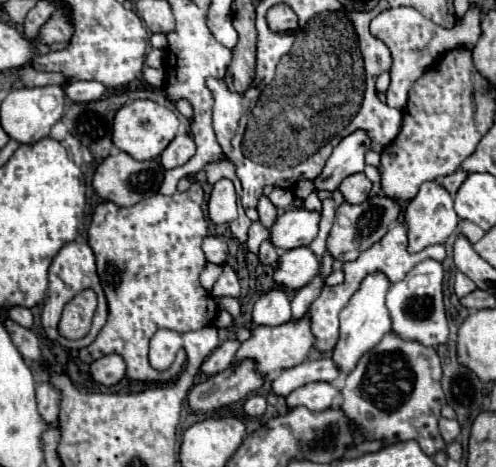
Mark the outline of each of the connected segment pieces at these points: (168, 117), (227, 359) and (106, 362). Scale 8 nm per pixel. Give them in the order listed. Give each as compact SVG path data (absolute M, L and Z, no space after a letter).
M138 99L138 101L130 103L130 105L124 105L116 113L112 131L114 131L112 141L120 151L128 153L136 161L156 159L166 149L166 145L176 137L176 133L178 133L178 117L170 109L166 109L166 107L162 107L162 105L154 103L154 101Z
M236 339L224 341L224 343L202 363L200 371L202 371L204 375L216 375L216 373L228 369L228 367L232 365L232 361L234 361L234 353L236 353L238 347L240 347L240 343L238 343Z
M106 355L90 365L92 379L102 385L116 385L124 377L124 373L126 365L124 359L120 359L120 355Z

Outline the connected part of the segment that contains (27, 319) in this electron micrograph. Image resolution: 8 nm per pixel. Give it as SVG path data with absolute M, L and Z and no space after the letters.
M12 307L12 309L8 309L8 317L10 317L12 321L16 321L18 325L26 327L26 329L32 327L32 313L30 313L30 309L26 309L26 307Z

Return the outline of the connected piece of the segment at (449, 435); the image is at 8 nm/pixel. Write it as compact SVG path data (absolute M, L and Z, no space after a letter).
M440 419L440 435L444 437L446 443L456 441L456 437L460 435L460 425L456 419Z

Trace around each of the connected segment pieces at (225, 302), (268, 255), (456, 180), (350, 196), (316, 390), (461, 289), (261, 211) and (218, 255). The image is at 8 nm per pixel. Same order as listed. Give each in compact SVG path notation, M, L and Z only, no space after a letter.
M218 297L216 303L218 303L218 307L226 309L234 319L240 315L240 303L238 303L238 299L234 299L234 297Z
M264 241L264 243L260 245L260 251L258 251L258 253L260 253L258 259L260 259L260 263L264 263L264 265L274 265L274 263L278 261L278 251L276 251L276 247L272 247L270 241Z
M458 169L458 171L454 171L452 175L446 175L440 183L442 183L442 187L444 187L452 197L454 197L454 195L456 195L456 191L458 191L458 187L462 185L462 181L464 181L466 177L468 177L468 173Z
M354 173L340 183L340 193L342 193L344 201L352 203L352 205L366 201L370 189L372 189L372 183L366 179L364 173Z
M316 381L316 383L308 383L296 391L292 391L286 397L286 405L290 409L294 407L308 407L310 411L324 411L332 405L332 399L338 395L340 391L336 387L332 387L330 383L324 381Z
M456 273L456 281L454 281L454 289L456 289L456 295L458 297L464 297L464 295L468 295L468 293L472 293L474 289L476 289L476 285L464 275L464 273Z
M266 195L260 197L256 211L258 211L258 215L260 215L260 223L270 229L272 223L276 221L276 217L278 217L278 211L276 211L276 207L272 205L272 201L270 201Z
M208 235L202 241L202 251L210 263L224 263L226 255L228 255L226 243L220 237L212 237L212 235Z

